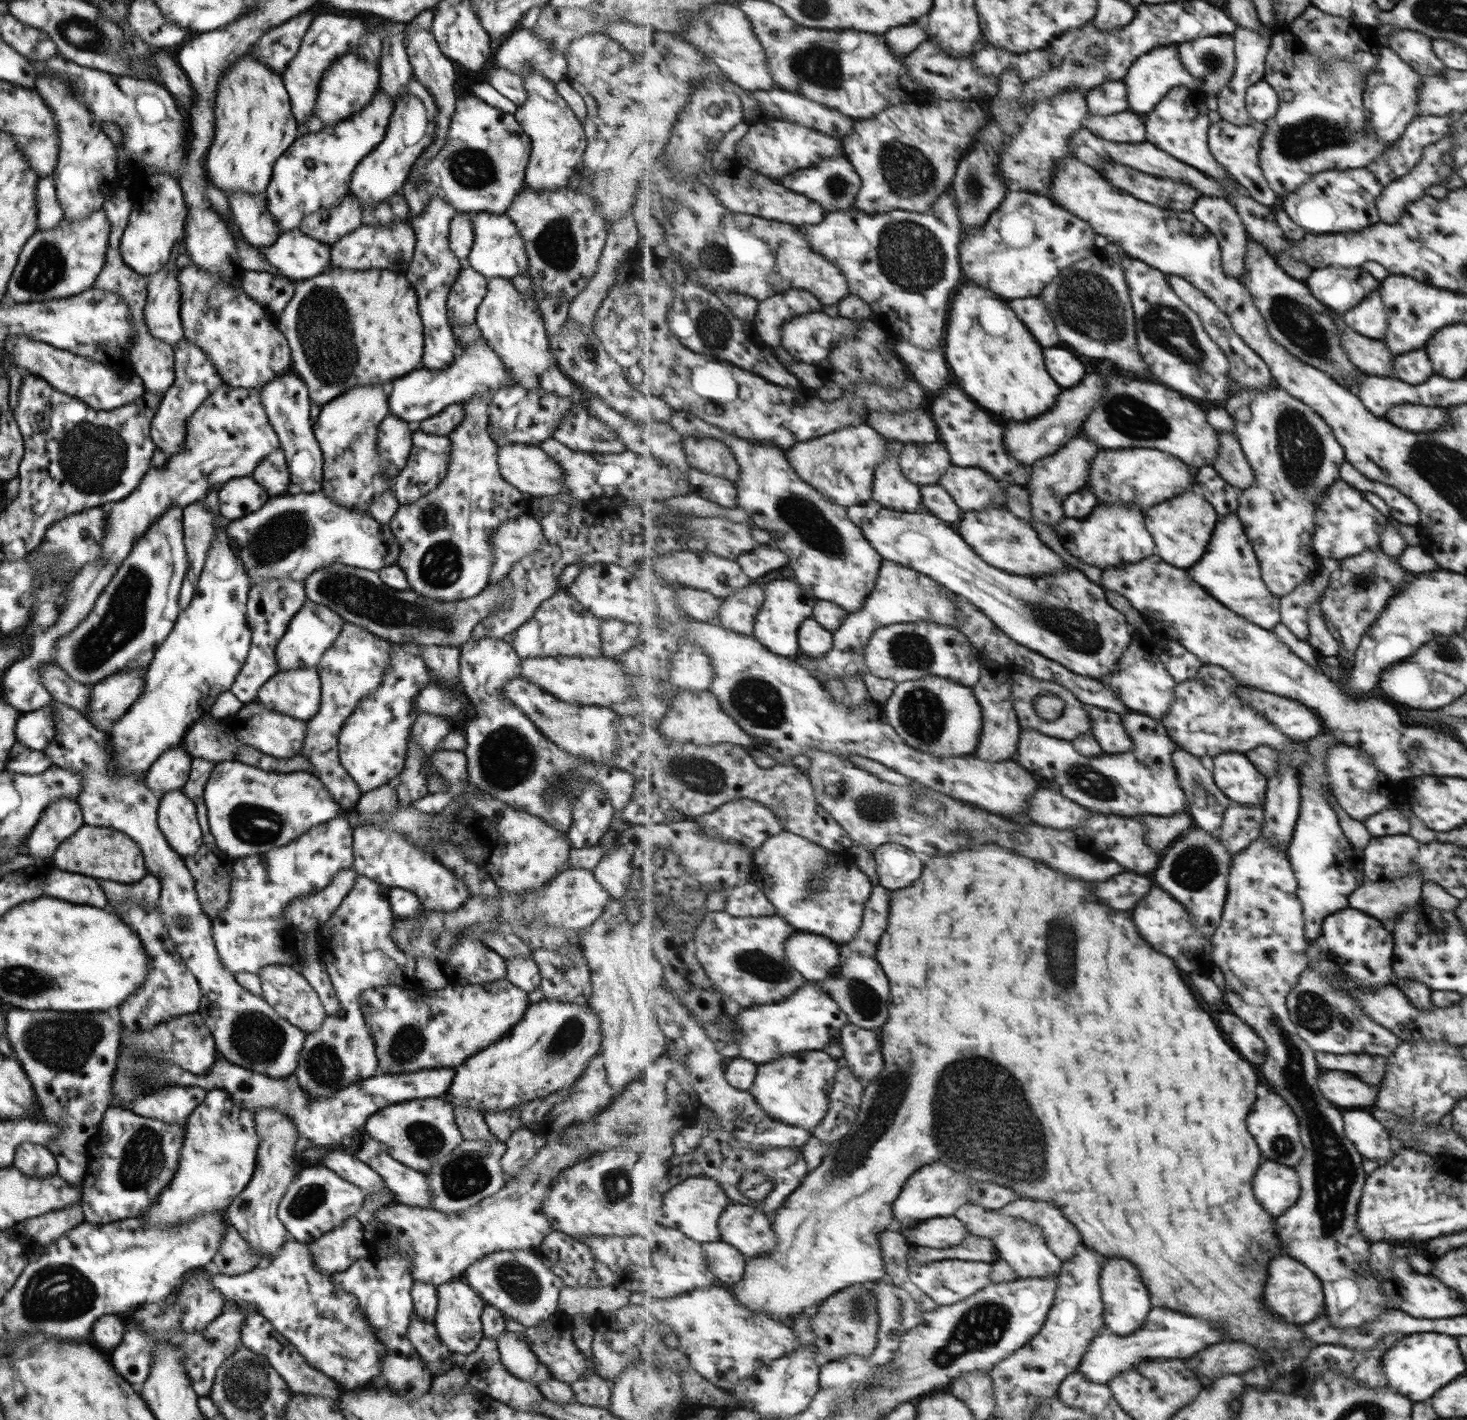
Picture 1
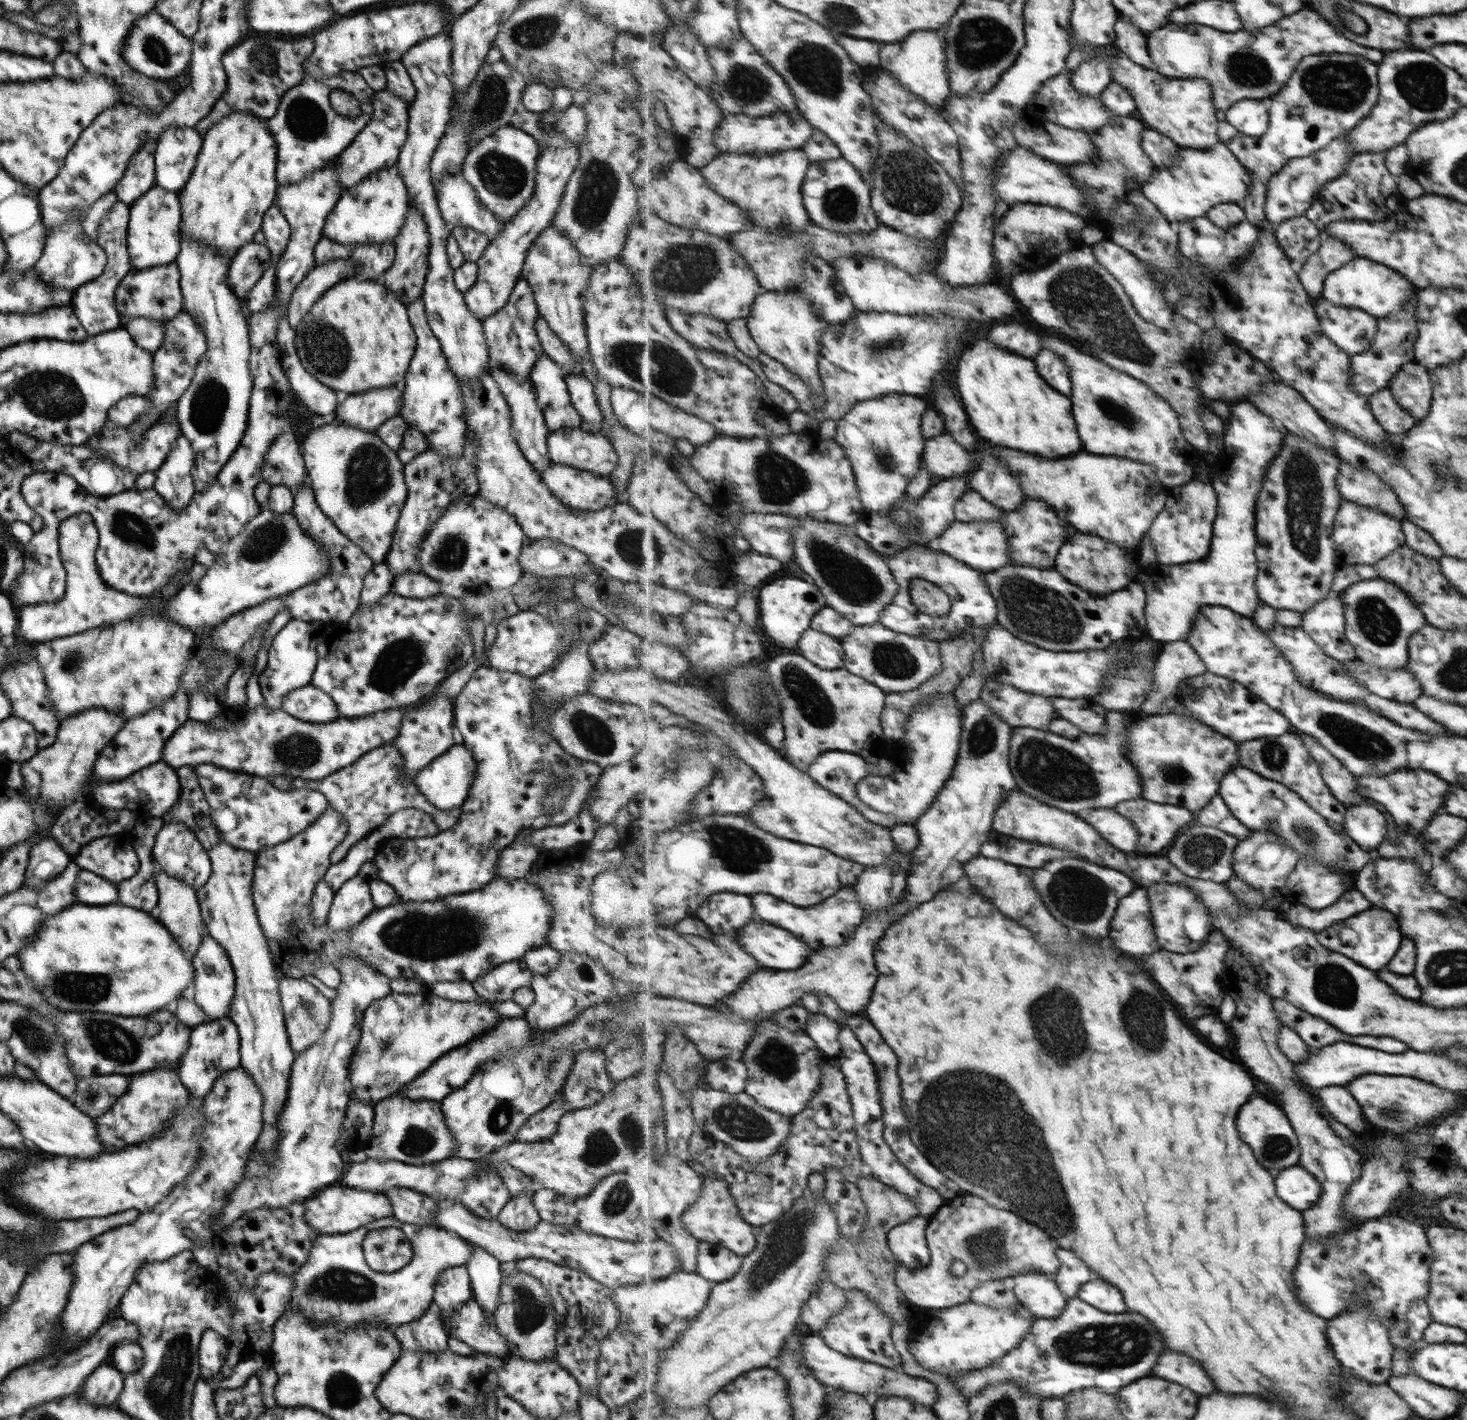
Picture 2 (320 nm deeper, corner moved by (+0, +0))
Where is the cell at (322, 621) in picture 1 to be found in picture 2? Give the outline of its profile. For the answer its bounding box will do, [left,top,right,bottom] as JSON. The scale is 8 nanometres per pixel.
[257,620,329,709]

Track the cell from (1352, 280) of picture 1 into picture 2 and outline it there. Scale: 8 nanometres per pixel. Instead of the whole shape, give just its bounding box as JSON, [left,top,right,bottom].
[1320,256,1416,320]

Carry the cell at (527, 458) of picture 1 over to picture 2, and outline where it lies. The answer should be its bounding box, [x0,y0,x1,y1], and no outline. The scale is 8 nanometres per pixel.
[539,462,618,512]

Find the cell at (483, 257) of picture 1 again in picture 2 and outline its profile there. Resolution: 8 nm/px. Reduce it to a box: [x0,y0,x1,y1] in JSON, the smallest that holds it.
[435,173,502,239]

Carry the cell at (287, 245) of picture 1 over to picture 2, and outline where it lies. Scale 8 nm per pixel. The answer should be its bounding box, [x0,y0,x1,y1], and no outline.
[226,241,271,300]

